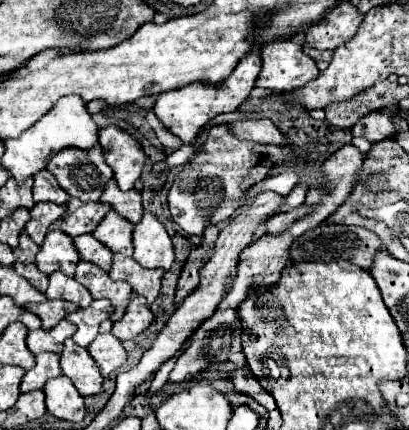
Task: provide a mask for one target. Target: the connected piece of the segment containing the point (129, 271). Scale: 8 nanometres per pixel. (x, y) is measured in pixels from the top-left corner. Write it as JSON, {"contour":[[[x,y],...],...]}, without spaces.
{"contour":[[[113,254],[113,266],[109,270],[109,276],[113,280],[129,282],[135,294],[141,294],[149,304],[153,304],[161,288],[163,270],[147,270],[133,258],[127,258],[123,254]]]}

